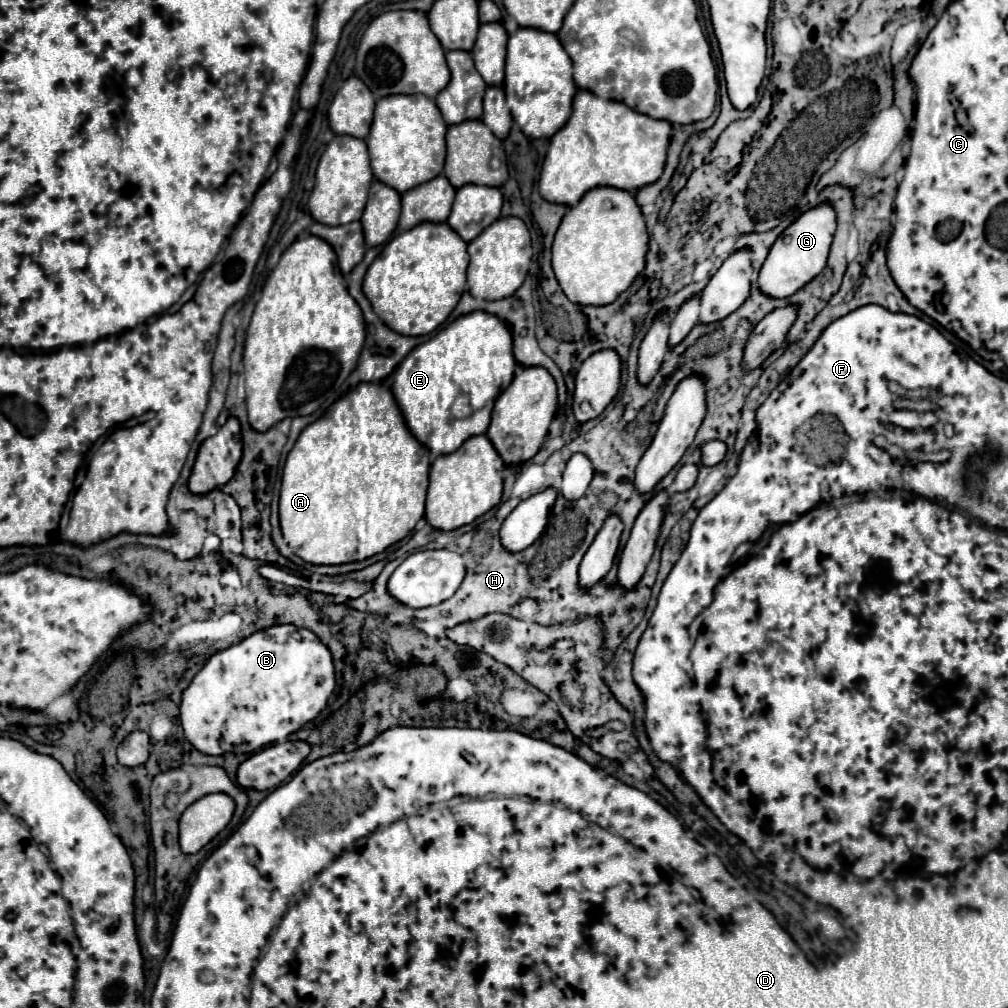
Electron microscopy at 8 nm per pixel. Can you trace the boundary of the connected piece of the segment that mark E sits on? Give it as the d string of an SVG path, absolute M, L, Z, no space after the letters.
M483 310L469 312L455 318L445 328L441 328L433 338L417 346L393 372L393 394L409 424L409 430L417 440L421 440L433 454L455 452L469 436L483 434L489 428L491 412L497 396L511 384L515 374L513 338L507 324Z

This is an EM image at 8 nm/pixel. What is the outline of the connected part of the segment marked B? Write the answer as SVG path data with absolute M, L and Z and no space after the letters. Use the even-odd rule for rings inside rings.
M275 624L213 654L185 688L179 720L187 740L203 754L249 754L311 722L334 689L333 658L319 636L293 624Z

